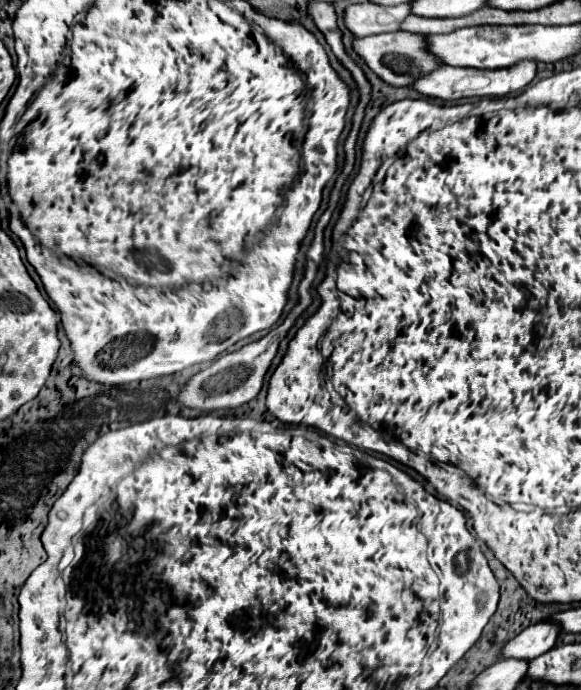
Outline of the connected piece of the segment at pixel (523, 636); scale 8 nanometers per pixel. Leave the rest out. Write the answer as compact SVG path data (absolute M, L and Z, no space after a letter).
M540 621L540 623L534 623L530 627L526 627L520 635L516 635L514 639L510 639L502 651L500 651L500 657L502 659L522 659L522 661L530 661L546 651L550 651L556 643L556 637L558 637L560 629L558 625L554 623L546 623L546 621Z

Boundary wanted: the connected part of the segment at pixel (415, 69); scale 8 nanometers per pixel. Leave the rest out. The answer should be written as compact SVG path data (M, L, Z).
M394 31L394 33L380 33L380 35L370 35L362 39L354 39L352 47L354 51L364 59L364 63L388 85L394 87L406 87L418 77L434 71L440 67L440 61L426 51L426 37L424 35L414 35L406 31Z

